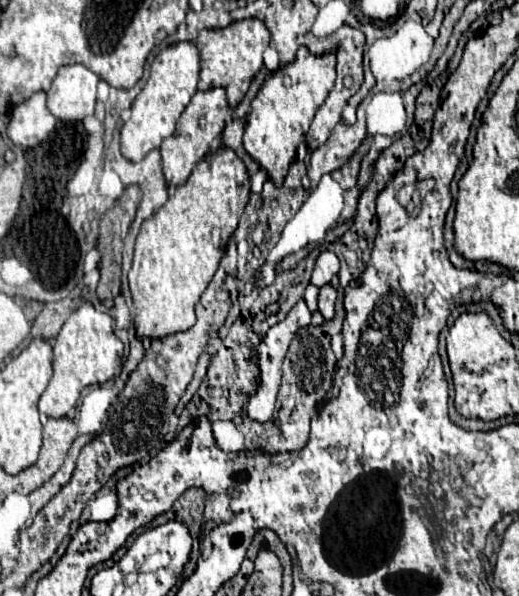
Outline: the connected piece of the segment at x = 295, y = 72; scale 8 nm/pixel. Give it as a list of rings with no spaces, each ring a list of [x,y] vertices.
[[[302,47],[296,55],[296,61],[270,73],[262,89],[254,97],[244,133],[244,149],[258,163],[258,167],[268,173],[270,181],[276,187],[282,187],[288,167],[296,157],[296,149],[302,137],[308,133],[318,107],[324,103],[330,89],[334,87],[334,81],[336,81],[334,53],[316,57]]]

